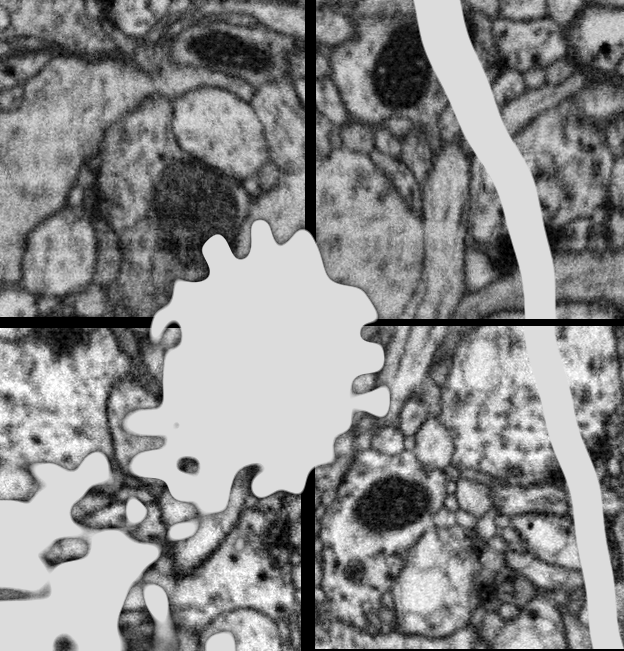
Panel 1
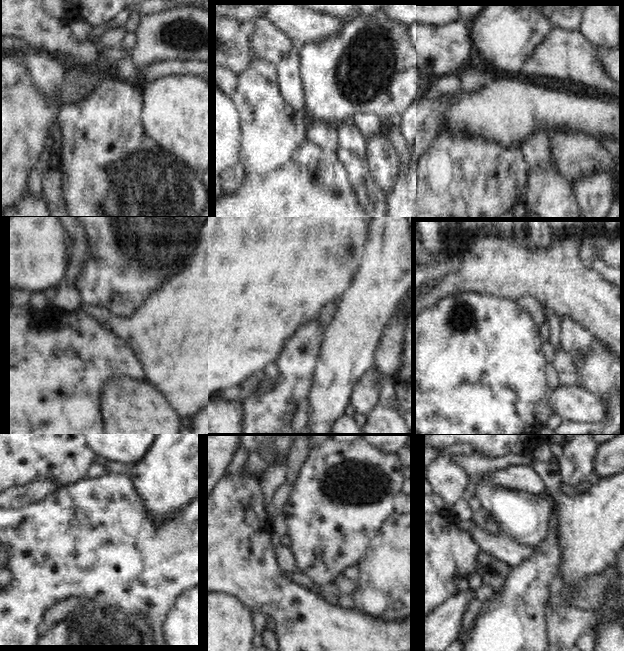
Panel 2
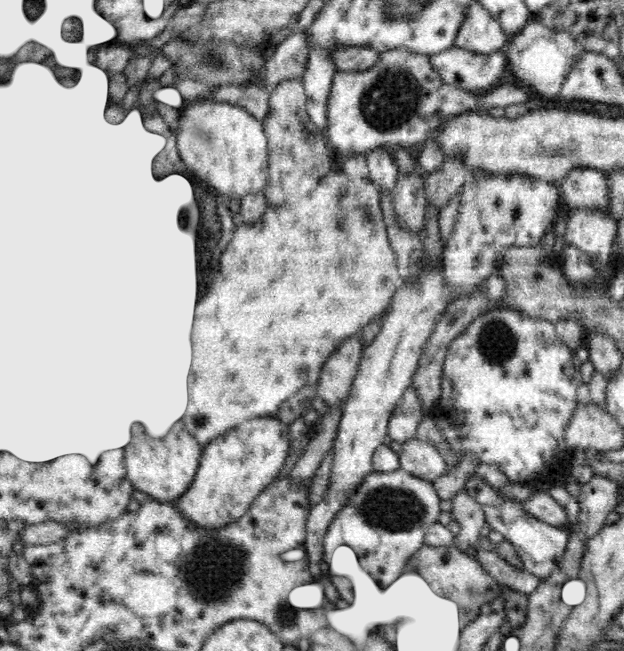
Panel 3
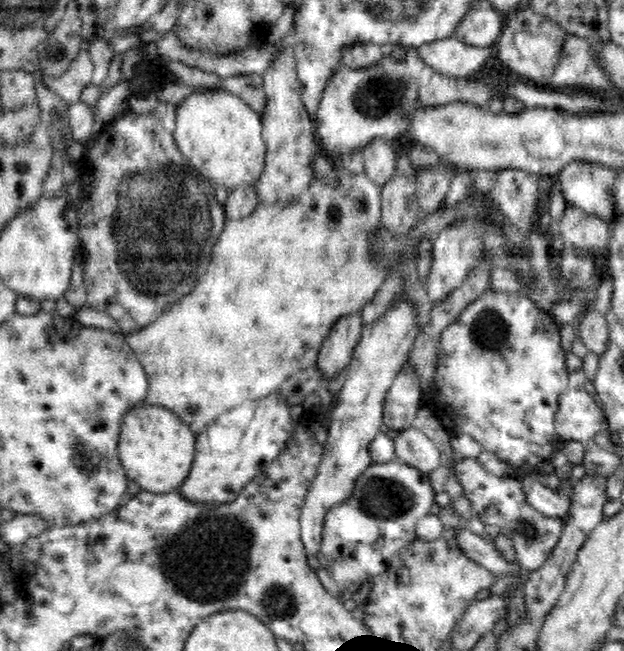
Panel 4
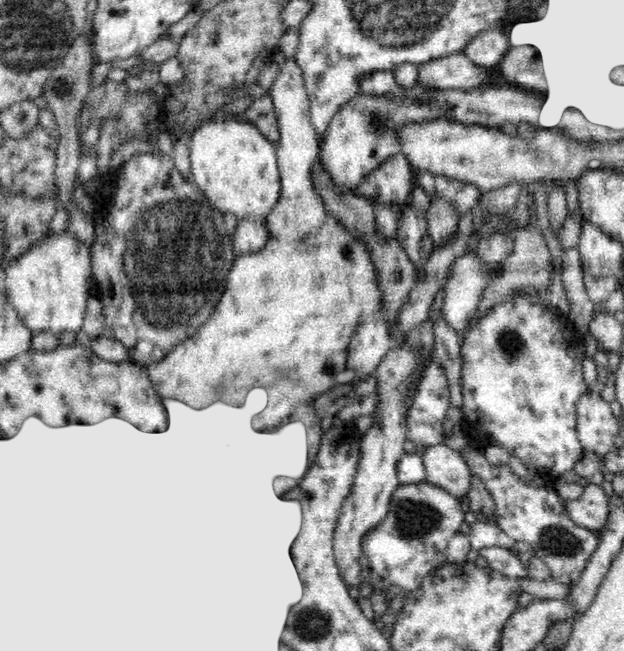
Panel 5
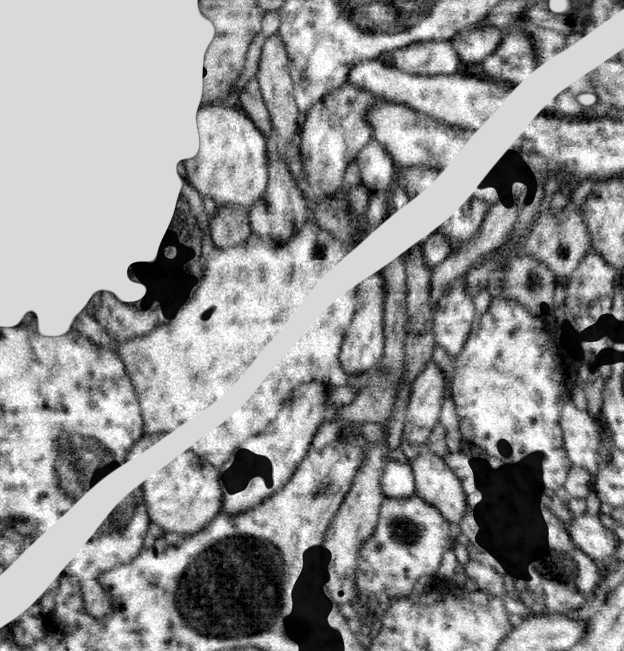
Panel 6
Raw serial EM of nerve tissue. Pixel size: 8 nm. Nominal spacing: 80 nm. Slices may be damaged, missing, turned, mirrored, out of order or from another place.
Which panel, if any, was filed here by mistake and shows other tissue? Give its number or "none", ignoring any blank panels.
none

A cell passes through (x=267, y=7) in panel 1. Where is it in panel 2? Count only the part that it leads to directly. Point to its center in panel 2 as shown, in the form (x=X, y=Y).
(x=302, y=26)

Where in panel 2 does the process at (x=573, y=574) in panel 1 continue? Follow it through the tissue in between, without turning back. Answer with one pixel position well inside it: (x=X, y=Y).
(x=500, y=545)

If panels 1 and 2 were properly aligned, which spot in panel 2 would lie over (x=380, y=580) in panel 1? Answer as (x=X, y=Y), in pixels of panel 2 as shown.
(x=347, y=556)

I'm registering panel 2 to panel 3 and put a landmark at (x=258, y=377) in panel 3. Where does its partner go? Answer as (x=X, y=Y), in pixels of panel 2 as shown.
(x=224, y=353)

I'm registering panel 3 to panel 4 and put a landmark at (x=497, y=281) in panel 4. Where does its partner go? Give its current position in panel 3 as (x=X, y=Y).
(x=504, y=295)

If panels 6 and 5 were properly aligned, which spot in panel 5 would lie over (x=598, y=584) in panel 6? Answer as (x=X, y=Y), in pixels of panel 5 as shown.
(x=605, y=559)

